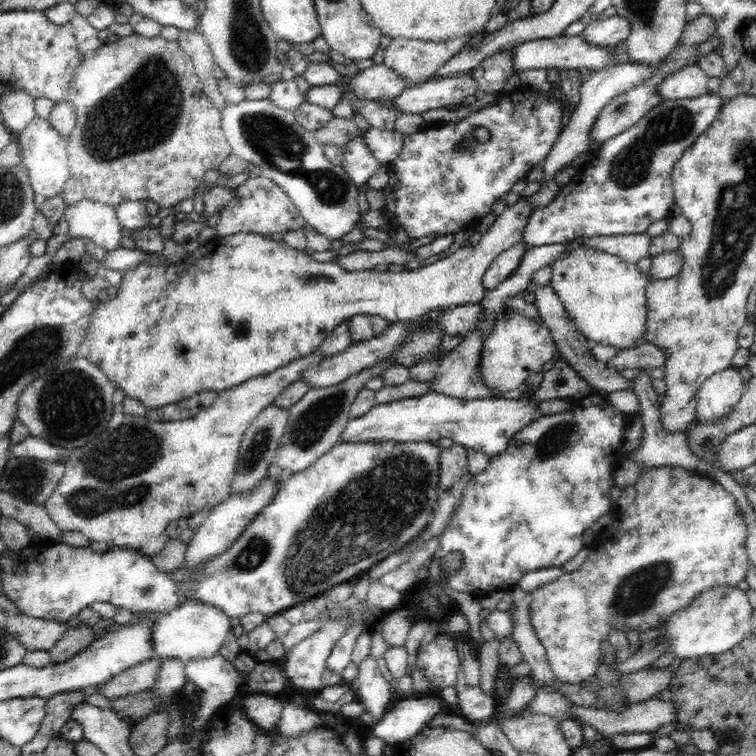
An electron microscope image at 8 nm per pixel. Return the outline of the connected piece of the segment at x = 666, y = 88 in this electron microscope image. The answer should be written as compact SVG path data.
M690 64L663 78L656 90L662 101L694 98L709 92L707 82L707 74L697 64Z

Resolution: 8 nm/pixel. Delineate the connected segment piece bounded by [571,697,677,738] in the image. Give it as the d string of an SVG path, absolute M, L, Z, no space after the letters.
M652 697L620 713L575 705L571 716L594 726L604 737L612 738L616 734L655 733L660 726L677 721L677 708L671 700Z

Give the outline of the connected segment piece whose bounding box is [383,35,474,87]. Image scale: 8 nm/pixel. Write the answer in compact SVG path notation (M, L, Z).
M474 35L448 40L424 41L398 37L385 48L385 68L395 70L410 87L426 82L443 64L456 56Z

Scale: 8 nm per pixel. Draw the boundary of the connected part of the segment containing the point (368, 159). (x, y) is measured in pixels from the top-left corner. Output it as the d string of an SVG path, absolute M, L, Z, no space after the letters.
M364 133L350 140L344 146L342 168L348 173L351 181L359 187L378 170L379 162L364 141Z

